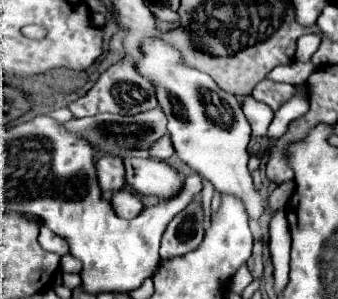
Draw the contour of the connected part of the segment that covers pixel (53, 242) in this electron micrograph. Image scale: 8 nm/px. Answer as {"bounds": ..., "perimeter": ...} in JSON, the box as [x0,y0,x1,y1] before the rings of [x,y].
{"bounds":[40,228,68,256],"perimeter":[[[40,228],[40,246],[46,250],[46,252],[54,252],[54,254],[58,254],[58,256],[64,256],[64,254],[68,254],[68,244],[66,244],[66,240],[62,240],[62,238],[58,238],[52,230],[48,230],[48,228]]]}

